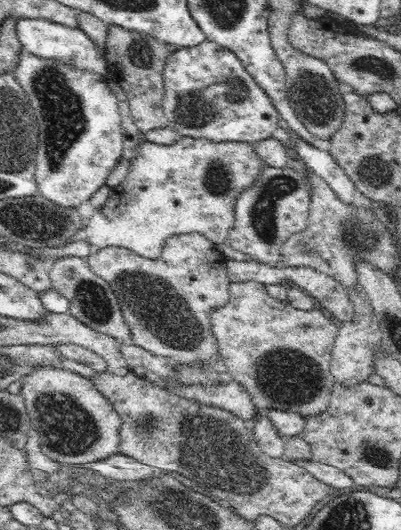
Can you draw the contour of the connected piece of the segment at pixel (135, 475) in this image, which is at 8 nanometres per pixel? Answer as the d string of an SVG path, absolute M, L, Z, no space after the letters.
M114 453L113 456L106 457L105 460L88 463L87 468L107 476L107 478L115 478L124 484L139 484L143 481L154 480L157 472L155 467L143 464L124 453Z

